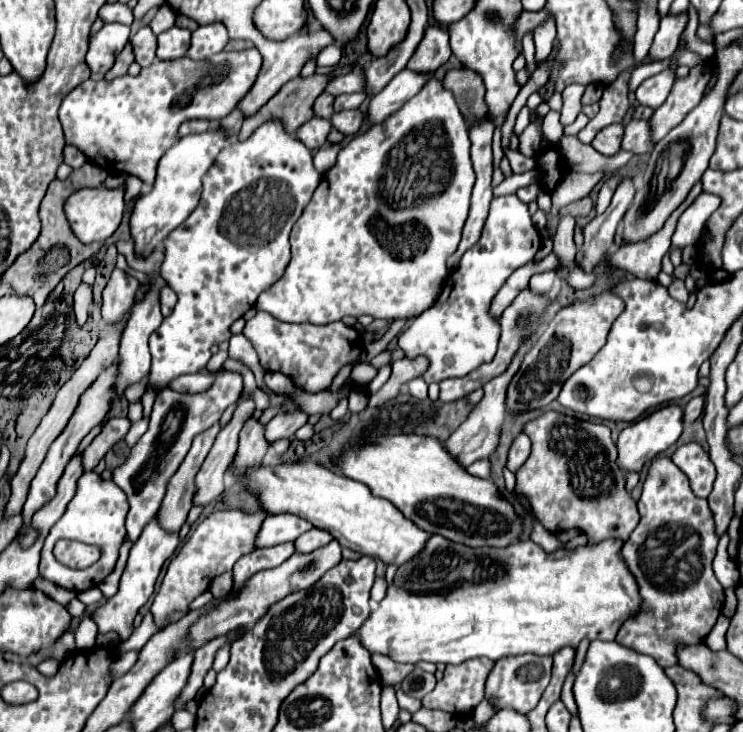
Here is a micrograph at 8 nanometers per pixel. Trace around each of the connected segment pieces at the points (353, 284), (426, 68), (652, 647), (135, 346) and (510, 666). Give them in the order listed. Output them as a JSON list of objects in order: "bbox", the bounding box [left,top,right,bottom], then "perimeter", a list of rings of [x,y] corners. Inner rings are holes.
[{"bbox":[255,77,475,325],"perimeter":[[[431,77],[425,87],[421,89],[421,93],[417,93],[411,101],[407,101],[397,113],[393,113],[391,117],[387,117],[387,121],[369,127],[365,133],[353,137],[339,153],[337,163],[323,175],[323,181],[319,183],[319,187],[315,189],[309,205],[303,209],[299,221],[293,225],[291,231],[291,261],[283,273],[283,277],[271,285],[269,289],[265,289],[257,303],[255,309],[267,311],[273,317],[287,321],[287,323],[315,323],[315,325],[325,325],[331,321],[339,321],[345,315],[351,317],[361,317],[361,315],[371,315],[373,319],[383,319],[383,321],[411,321],[415,317],[419,317],[423,311],[431,309],[431,305],[437,301],[441,289],[443,289],[443,281],[449,275],[447,269],[447,257],[453,255],[457,251],[457,245],[461,241],[461,229],[465,225],[467,213],[469,213],[469,197],[471,197],[471,187],[475,183],[475,173],[473,173],[473,165],[469,159],[469,137],[467,137],[467,125],[463,123],[463,115],[459,113],[459,107],[455,103],[455,97],[451,91],[443,89],[441,81]]]},{"bbox":[407,25,451,73],"perimeter":[[[429,25],[425,37],[409,59],[407,69],[419,73],[435,73],[451,57],[451,47],[447,41],[447,29],[441,25]]]},{"bbox":[615,457,725,667],"perimeter":[[[657,457],[649,465],[643,495],[639,499],[639,515],[639,525],[623,545],[623,557],[639,585],[643,603],[639,615],[631,615],[621,625],[615,641],[653,657],[661,667],[671,667],[677,665],[675,645],[703,643],[723,607],[725,593],[711,567],[719,539],[707,501],[693,495],[687,475],[675,467],[669,457]],[[659,529],[669,529],[673,533],[681,531],[681,549],[671,549],[669,555],[663,555],[661,559],[655,559],[653,555],[647,559],[645,541]]]},{"bbox":[115,289,163,395],"perimeter":[[[147,289],[143,293],[141,299],[135,301],[133,309],[131,309],[131,315],[129,315],[129,321],[123,329],[123,335],[121,335],[121,347],[119,347],[119,381],[117,381],[117,387],[115,387],[115,393],[117,395],[123,395],[123,391],[127,389],[127,385],[139,381],[141,377],[145,377],[149,373],[149,367],[151,367],[151,353],[149,353],[149,335],[161,325],[163,321],[163,315],[161,315],[161,309],[159,309],[159,289]]]},{"bbox":[485,653,553,713],"perimeter":[[[533,653],[499,659],[495,663],[489,679],[487,679],[485,699],[493,701],[499,709],[513,709],[513,711],[519,711],[519,713],[531,711],[537,705],[545,687],[549,685],[551,663],[553,663],[551,657],[539,657],[539,655],[533,655]]]}]

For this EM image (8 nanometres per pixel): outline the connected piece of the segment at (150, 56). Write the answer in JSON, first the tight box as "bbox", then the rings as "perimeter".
{"bbox":[131,27,157,67],"perimeter":[[[143,27],[139,29],[133,37],[131,37],[133,49],[135,49],[135,61],[141,67],[147,67],[155,61],[155,49],[157,49],[157,37],[151,31],[151,27]]]}

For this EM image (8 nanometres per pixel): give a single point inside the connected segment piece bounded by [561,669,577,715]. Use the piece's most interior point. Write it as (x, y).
(566, 695)

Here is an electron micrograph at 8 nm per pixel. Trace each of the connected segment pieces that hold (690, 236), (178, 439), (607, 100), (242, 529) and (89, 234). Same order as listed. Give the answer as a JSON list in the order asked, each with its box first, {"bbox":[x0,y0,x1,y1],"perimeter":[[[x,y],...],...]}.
[{"bbox":[673,193,719,247],"perimeter":[[[699,193],[699,197],[683,211],[683,215],[677,221],[675,233],[673,233],[673,247],[691,247],[699,241],[707,217],[719,207],[719,201],[715,201],[709,193]]]},{"bbox":[113,369,243,543],"perimeter":[[[219,369],[213,371],[213,375],[213,385],[201,393],[177,393],[169,387],[163,389],[155,399],[149,429],[133,447],[129,459],[113,471],[113,481],[125,491],[131,505],[127,513],[127,539],[131,543],[135,543],[139,533],[143,533],[147,521],[157,515],[159,505],[163,501],[163,493],[167,489],[167,481],[181,465],[183,457],[187,455],[187,449],[191,449],[191,441],[195,439],[195,435],[215,425],[221,419],[223,411],[239,399],[239,393],[243,389],[241,373]]]},{"bbox":[577,71,631,144],"perimeter":[[[631,71],[621,75],[619,81],[611,83],[611,87],[605,87],[603,97],[599,101],[599,105],[601,105],[599,113],[577,135],[584,144],[591,144],[593,139],[595,139],[595,135],[603,127],[607,127],[611,123],[621,123],[623,121],[623,115],[629,109],[629,101],[627,101],[627,81],[629,81],[629,75],[631,75]]]},{"bbox":[151,511,267,625],"perimeter":[[[213,511],[209,517],[205,517],[193,533],[189,533],[187,541],[183,543],[181,551],[171,559],[165,579],[159,587],[159,593],[153,599],[151,613],[155,615],[155,621],[159,625],[165,625],[167,615],[173,611],[189,611],[189,603],[201,595],[209,581],[213,581],[217,575],[231,571],[239,557],[251,553],[255,549],[255,533],[259,533],[259,525],[263,523],[267,515],[257,513],[245,513],[245,511]]]},{"bbox":[65,187,125,243],"perimeter":[[[85,187],[73,193],[65,205],[65,217],[69,221],[71,231],[77,235],[79,241],[83,243],[93,243],[93,241],[105,241],[109,239],[123,217],[125,211],[125,201],[123,201],[123,189],[107,189],[107,187]]]}]

